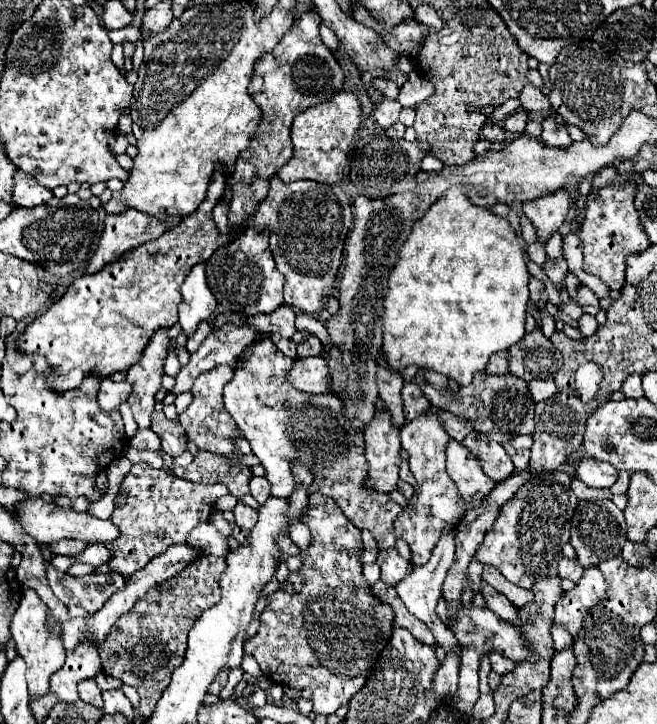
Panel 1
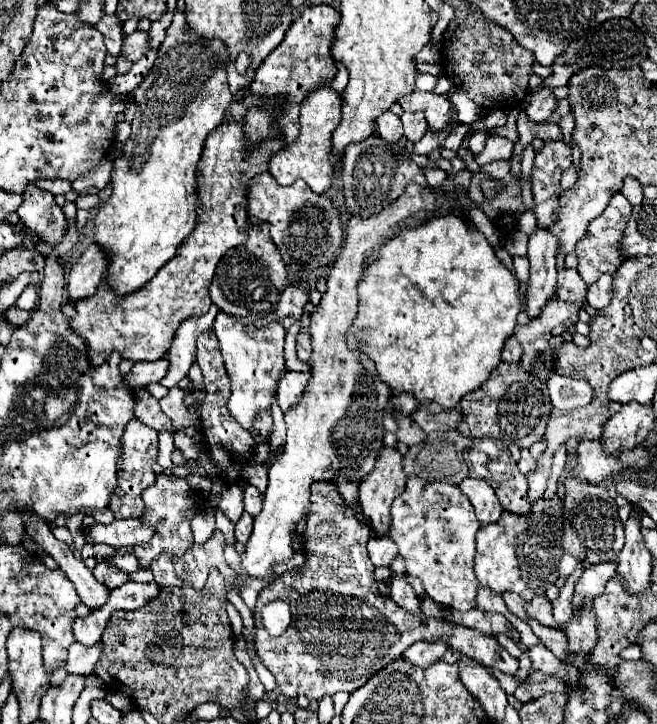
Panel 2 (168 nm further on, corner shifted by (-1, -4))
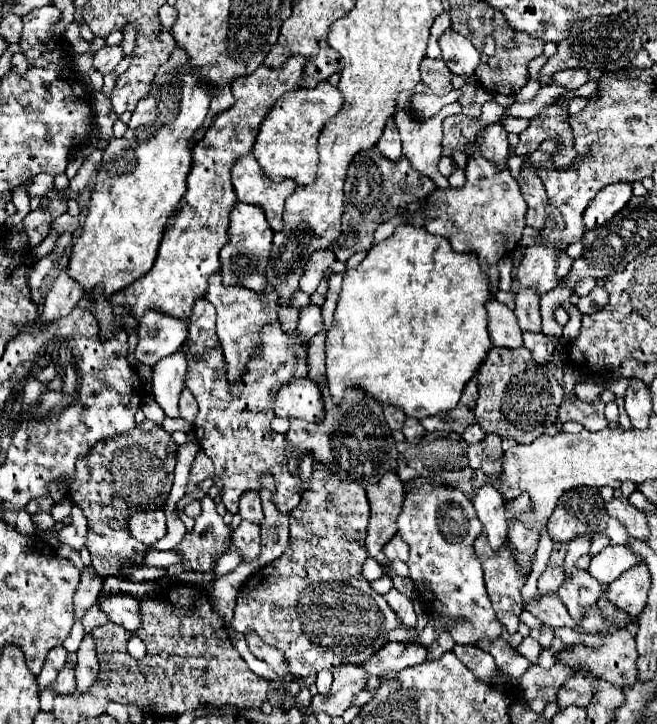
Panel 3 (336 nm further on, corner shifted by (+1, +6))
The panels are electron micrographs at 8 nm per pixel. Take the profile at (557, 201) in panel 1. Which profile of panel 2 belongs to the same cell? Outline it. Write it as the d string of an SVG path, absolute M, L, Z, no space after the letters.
M537 227L531 235L527 257L531 261L531 277L527 283L525 311L529 319L535 319L541 313L541 307L555 295L557 285L555 239L547 229Z

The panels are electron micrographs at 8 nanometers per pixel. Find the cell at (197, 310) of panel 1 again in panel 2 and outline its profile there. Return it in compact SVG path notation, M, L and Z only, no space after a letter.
M211 305L211 309L205 315L191 317L191 319L181 323L181 327L177 329L177 335L173 339L173 345L169 349L171 367L169 367L169 373L161 379L161 385L171 389L171 387L177 387L177 383L183 377L187 377L189 367L195 363L195 353L197 353L195 341L201 333L211 329L217 311L219 311L217 305Z

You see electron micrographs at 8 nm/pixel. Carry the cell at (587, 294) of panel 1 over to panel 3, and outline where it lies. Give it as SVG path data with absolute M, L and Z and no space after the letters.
M562 251L559 254L558 261L559 265L557 267L556 275L558 279L561 279L570 271L573 265L573 259L571 259L565 251Z

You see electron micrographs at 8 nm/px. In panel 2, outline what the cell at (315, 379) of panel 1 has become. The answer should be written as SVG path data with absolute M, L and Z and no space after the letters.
M289 371L281 379L279 389L277 389L277 403L279 403L283 413L297 405L297 401L301 399L301 395L303 395L303 391L307 387L309 377L311 377L309 373L293 373L293 371Z

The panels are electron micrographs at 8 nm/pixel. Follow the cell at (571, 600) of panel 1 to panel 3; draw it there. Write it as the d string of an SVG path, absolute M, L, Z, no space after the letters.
M609 543L601 553L591 557L589 575L595 577L599 583L609 585L611 581L615 581L621 573L625 573L639 561L641 557L637 557L629 547Z

